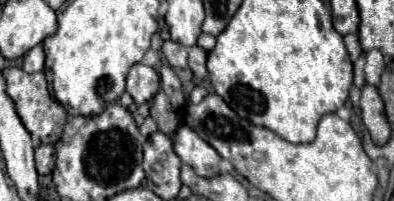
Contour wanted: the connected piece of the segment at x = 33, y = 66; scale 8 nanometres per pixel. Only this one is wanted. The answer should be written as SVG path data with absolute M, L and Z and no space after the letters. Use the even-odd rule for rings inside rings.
M35 46L25 54L23 70L25 72L41 72L43 68L45 68L45 52L41 46Z

